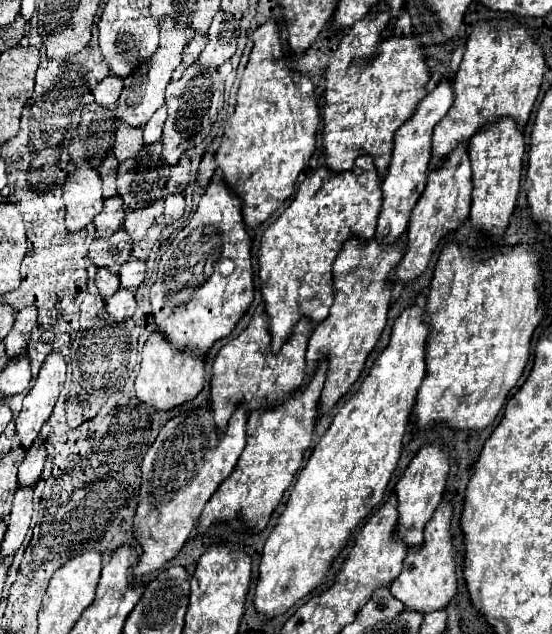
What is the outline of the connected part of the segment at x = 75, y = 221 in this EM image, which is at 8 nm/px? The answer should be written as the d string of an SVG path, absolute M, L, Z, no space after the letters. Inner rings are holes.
M85 163L69 173L63 185L63 201L67 207L65 225L71 233L89 225L103 209L99 171Z

